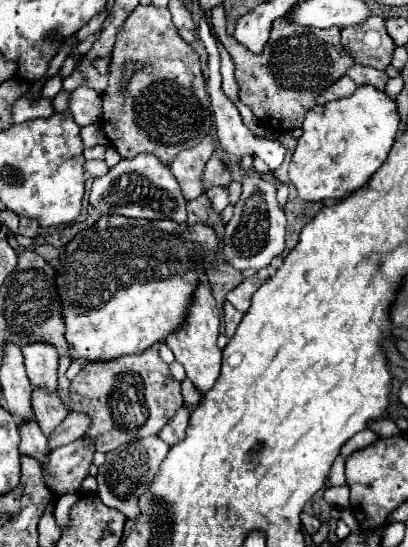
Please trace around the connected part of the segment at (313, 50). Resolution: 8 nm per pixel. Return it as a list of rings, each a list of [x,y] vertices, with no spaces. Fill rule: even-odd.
[[[281,17],[273,23],[271,37],[261,55],[253,55],[237,43],[235,37],[225,35],[225,27],[217,31],[219,41],[229,51],[235,63],[235,81],[239,85],[239,99],[245,103],[257,121],[271,131],[293,131],[303,125],[305,113],[315,107],[315,95],[333,85],[353,65],[339,41],[341,27],[329,27],[327,31],[297,27],[289,19]]]

